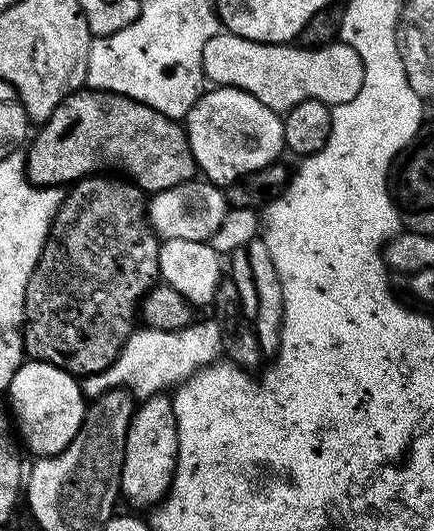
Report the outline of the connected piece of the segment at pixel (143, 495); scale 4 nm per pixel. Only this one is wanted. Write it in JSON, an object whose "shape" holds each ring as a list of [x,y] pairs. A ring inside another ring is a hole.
{"shape":[[[168,394],[153,395],[136,404],[129,420],[125,438],[125,456],[121,470],[121,495],[133,507],[160,504],[173,483],[173,470],[177,467],[177,422],[173,400]]]}

